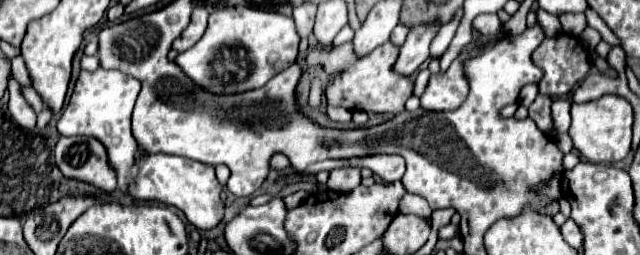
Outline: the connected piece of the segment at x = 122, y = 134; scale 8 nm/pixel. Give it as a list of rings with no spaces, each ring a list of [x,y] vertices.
[[[98,68],[96,72],[82,70],[76,80],[72,98],[58,120],[58,132],[62,136],[88,134],[104,144],[108,152],[108,162],[112,170],[116,170],[118,190],[126,196],[130,196],[130,186],[134,184],[134,178],[138,176],[138,166],[142,162],[138,144],[130,132],[130,114],[138,92],[140,92],[140,82],[118,70],[102,70],[102,68]]]

